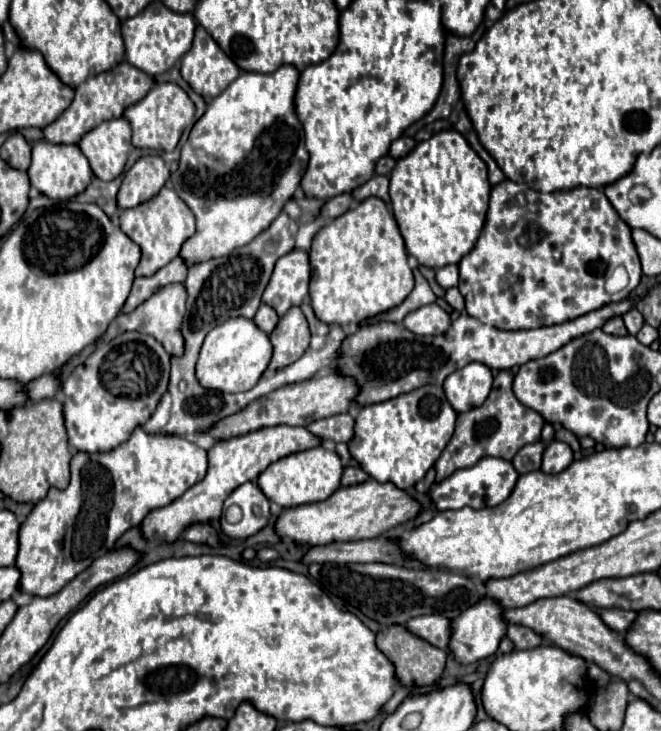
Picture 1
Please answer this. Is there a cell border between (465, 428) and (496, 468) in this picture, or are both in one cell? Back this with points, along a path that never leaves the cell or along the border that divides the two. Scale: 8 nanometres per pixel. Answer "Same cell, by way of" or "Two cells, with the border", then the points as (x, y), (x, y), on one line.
Two cells, with the border (435, 484), (441, 483), (452, 475), (453, 472), (476, 466), (480, 459), (488, 458), (489, 456), (511, 461)

